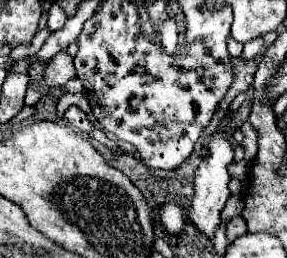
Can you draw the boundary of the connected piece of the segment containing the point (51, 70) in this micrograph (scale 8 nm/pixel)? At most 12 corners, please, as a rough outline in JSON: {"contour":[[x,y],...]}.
{"contour":[[62,51],[48,61],[42,81],[28,87],[46,95],[76,77],[72,57]]}

